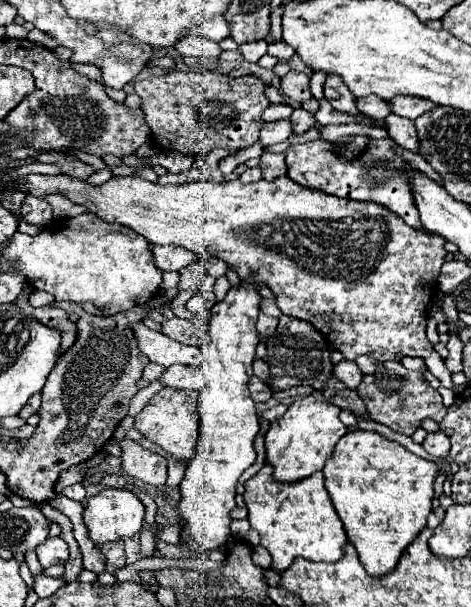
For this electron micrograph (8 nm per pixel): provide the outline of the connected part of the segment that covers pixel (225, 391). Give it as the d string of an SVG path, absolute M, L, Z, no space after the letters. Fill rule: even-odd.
M242 282L240 288L230 288L226 298L212 308L212 320L210 320L210 344L202 350L204 358L208 362L208 382L206 390L200 394L198 402L198 416L200 416L200 438L196 446L196 456L186 468L186 476L180 482L182 500L178 504L180 520L184 522L182 536L190 538L186 548L190 550L204 550L204 548L220 548L230 538L230 510L236 508L234 496L236 496L236 484L238 478L246 468L250 468L256 460L254 452L254 438L258 434L258 416L254 400L250 398L248 380L252 376L252 362L256 358L256 344L260 340L256 332L256 320L260 314L260 294L256 292L256 284Z

